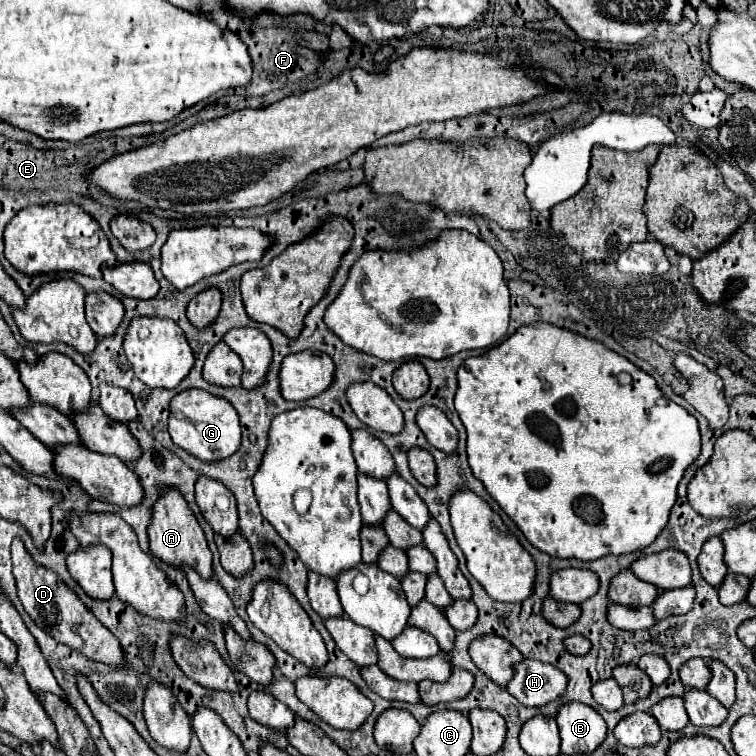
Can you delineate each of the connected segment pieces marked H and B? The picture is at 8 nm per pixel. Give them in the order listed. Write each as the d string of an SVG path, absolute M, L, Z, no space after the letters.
M524 658L514 664L514 676L506 690L526 706L544 706L558 700L566 690L566 676L556 666Z
M580 702L562 704L554 716L560 730L562 754L590 754L606 738L604 718Z

